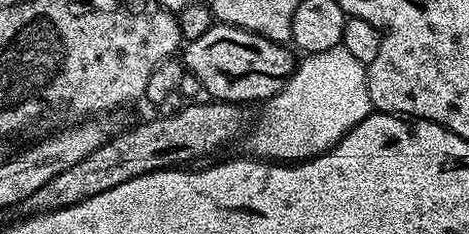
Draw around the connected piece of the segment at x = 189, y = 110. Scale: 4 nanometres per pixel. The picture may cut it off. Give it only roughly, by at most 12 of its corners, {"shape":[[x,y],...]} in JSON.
{"shape":[[185,103],[110,136],[47,179],[25,215],[71,207],[127,179],[221,149],[245,113]]}

